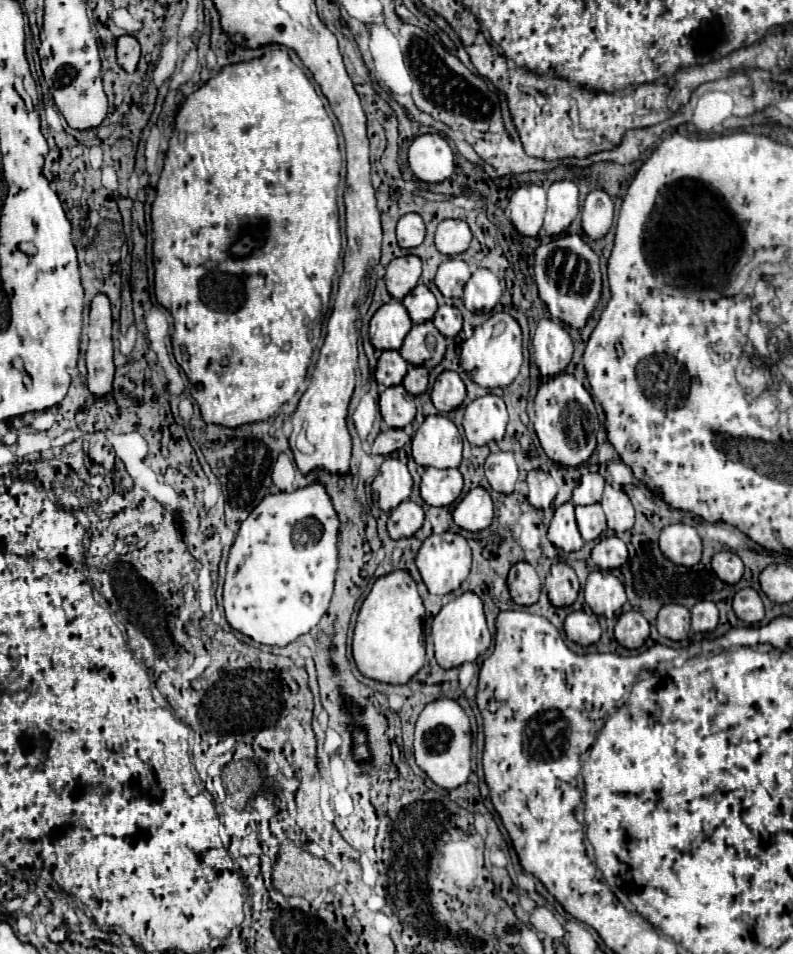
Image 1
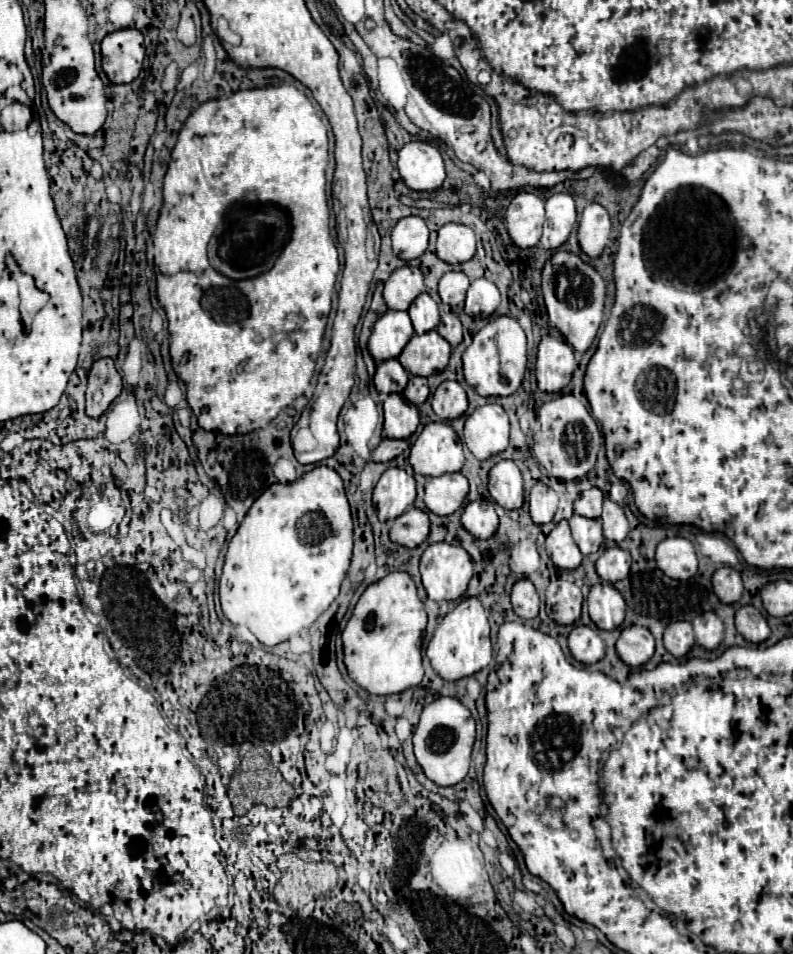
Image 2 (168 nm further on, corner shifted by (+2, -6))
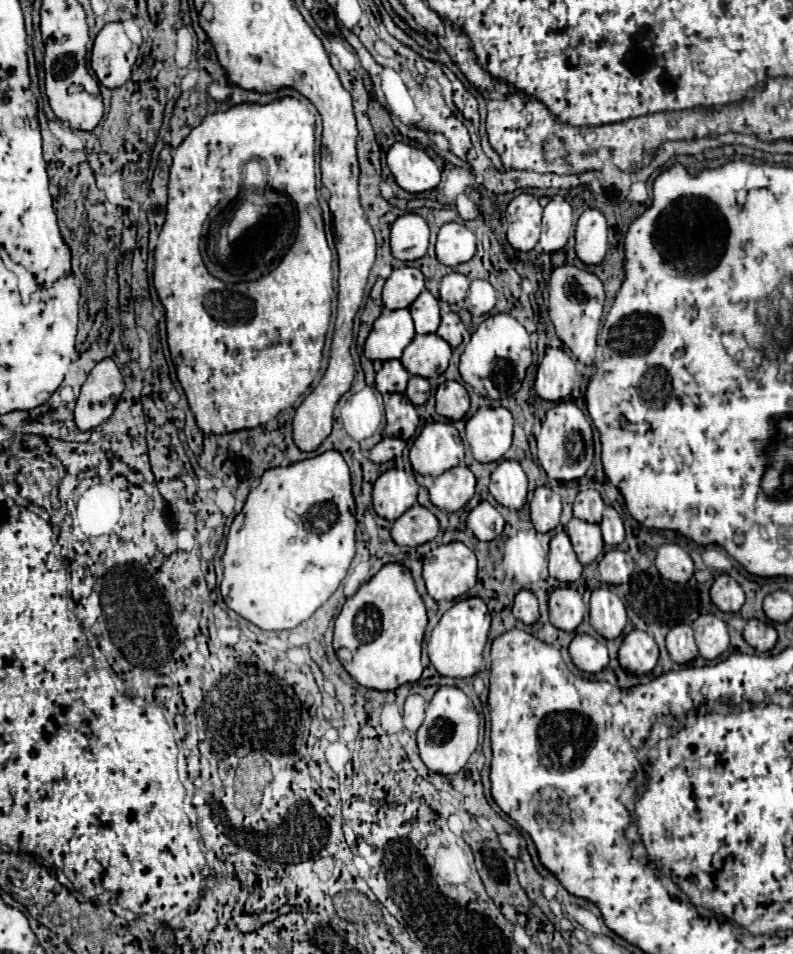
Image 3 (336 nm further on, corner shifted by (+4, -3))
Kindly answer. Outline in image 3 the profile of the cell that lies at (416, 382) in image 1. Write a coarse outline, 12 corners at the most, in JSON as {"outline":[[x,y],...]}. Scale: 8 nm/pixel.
{"outline":[[410,377],[406,397],[424,405],[430,385],[424,377]]}

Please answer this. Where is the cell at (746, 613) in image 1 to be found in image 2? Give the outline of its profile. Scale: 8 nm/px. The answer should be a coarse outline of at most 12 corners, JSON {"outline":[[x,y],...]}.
{"outline":[[754,606],[736,612],[736,630],[752,644],[770,638],[768,622]]}

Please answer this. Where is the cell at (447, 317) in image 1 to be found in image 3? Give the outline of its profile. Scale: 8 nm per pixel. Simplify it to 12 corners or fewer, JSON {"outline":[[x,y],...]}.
{"outline":[[440,303],[438,335],[458,347],[462,343],[464,323]]}

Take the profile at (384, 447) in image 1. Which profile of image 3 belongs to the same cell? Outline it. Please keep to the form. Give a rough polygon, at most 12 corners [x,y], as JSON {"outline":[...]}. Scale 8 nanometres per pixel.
{"outline":[[384,437],[370,449],[374,463],[392,461],[400,455],[404,441]]}

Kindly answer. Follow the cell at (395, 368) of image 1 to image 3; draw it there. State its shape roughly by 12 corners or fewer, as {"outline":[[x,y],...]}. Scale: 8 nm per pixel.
{"outline":[[384,361],[376,389],[404,393],[410,373],[400,361]]}

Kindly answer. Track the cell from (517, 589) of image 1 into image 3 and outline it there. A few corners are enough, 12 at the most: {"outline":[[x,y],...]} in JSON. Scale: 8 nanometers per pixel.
{"outline":[[522,589],[514,597],[512,613],[522,623],[534,623],[536,595]]}

